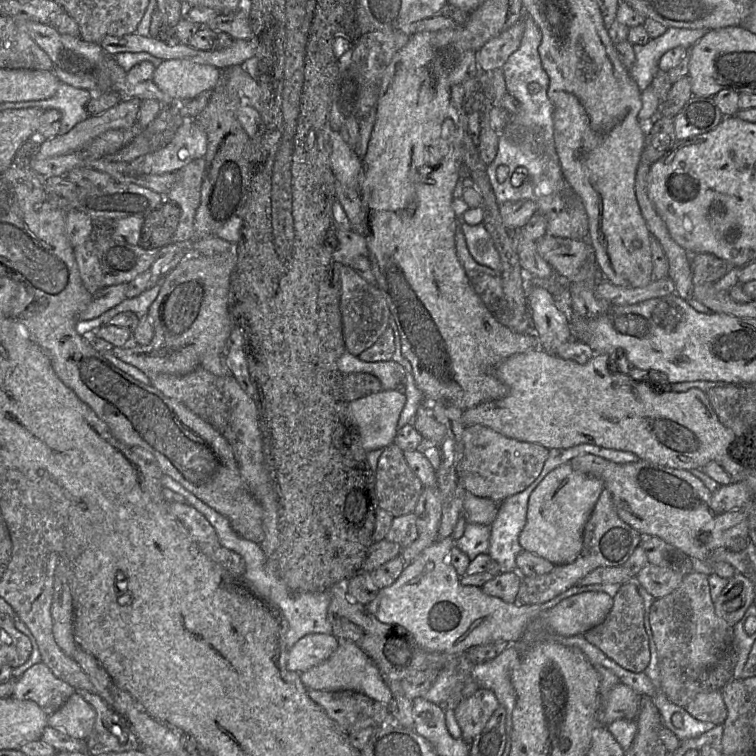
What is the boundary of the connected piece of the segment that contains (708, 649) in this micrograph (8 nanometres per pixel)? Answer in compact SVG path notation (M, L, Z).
M692 571L683 577L676 590L667 596L655 599L649 610L649 624L657 650L661 689L668 700L685 709L697 720L722 725L727 717L722 690L704 689L701 685L701 675L732 645L733 627L729 627L715 613L708 575Z

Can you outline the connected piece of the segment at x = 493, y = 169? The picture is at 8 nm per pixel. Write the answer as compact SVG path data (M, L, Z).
M525 11L523 18L524 33L520 45L500 69L505 82L506 93L517 101L519 109L502 131L497 155L494 161L487 165L487 175L499 205L521 200L532 201L537 206L537 212L543 214L547 219L546 235L555 238L588 240L588 219L585 209L564 178L555 149L553 106L547 92L549 77L542 66L538 52L541 32L532 17L527 15Z

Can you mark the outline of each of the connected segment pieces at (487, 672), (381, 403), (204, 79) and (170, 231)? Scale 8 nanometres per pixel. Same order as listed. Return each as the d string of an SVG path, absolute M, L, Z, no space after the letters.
M515 645L506 646L495 658L472 666L471 678L478 688L491 690L506 711L507 739L512 733L512 713L516 695L511 683L511 671L519 662L520 654Z
M403 389L382 390L349 402L349 414L366 451L384 449L393 444L405 404Z
M185 59L162 60L155 67L152 81L166 94L178 101L188 101L199 94L210 93L221 81L222 70Z
M164 201L144 217L138 246L147 250L160 250L169 244L180 219L177 204Z

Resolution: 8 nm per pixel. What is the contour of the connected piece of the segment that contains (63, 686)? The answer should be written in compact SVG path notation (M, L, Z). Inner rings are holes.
M43 663L28 668L16 678L11 697L36 702L48 715L59 709L76 689L59 679Z

